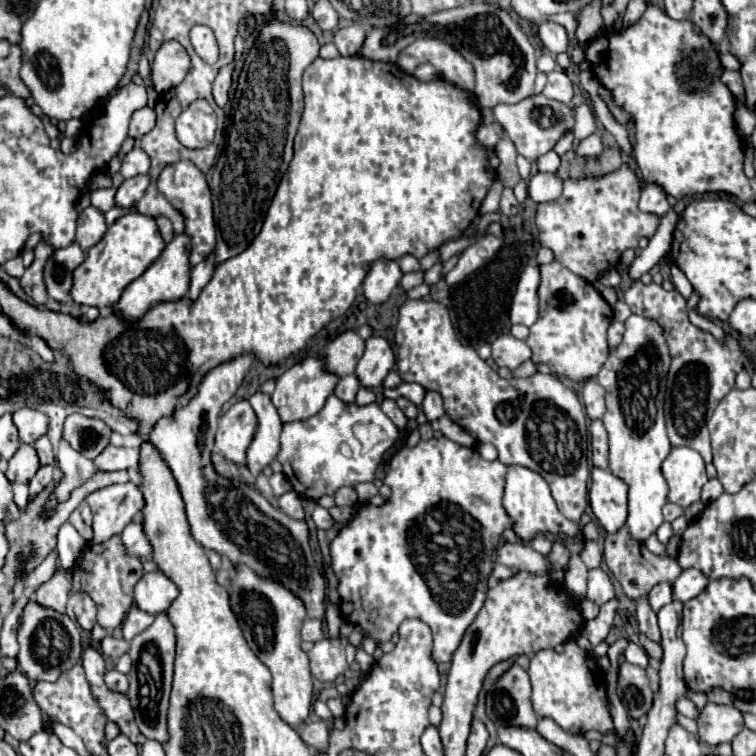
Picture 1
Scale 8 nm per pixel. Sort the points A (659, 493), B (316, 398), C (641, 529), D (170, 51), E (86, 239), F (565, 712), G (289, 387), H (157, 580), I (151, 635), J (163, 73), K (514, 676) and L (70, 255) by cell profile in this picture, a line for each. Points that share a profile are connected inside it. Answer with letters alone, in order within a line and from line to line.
A C
B G
D J
E
F
H
I
K
L

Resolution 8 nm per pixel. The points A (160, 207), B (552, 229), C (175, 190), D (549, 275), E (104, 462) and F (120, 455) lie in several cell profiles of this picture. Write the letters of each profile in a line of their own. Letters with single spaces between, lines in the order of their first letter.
A
B
C
D
E F

